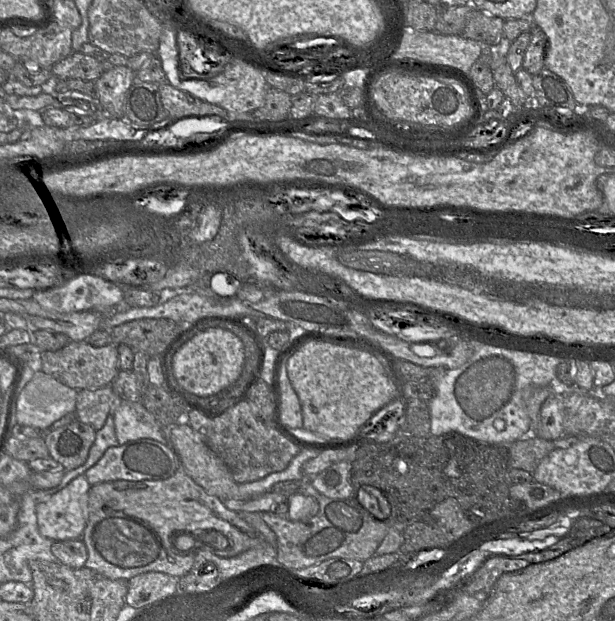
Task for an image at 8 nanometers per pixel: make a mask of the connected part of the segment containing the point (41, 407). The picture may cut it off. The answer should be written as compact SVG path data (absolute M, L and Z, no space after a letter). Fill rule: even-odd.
M37 370L16 400L16 422L40 431L76 411L78 391Z

